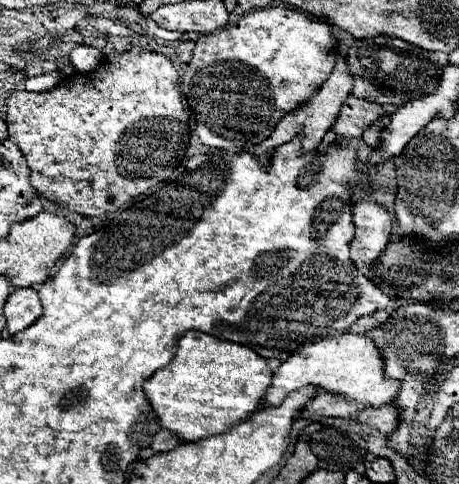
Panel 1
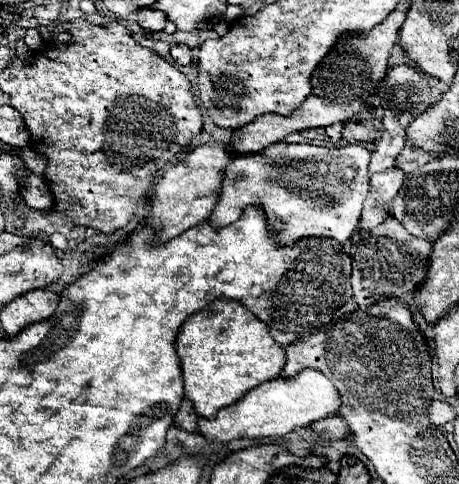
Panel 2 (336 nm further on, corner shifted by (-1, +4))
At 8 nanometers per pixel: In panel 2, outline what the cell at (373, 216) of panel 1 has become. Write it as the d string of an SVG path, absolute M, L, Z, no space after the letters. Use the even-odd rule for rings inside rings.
M391 168L387 172L379 172L371 176L371 194L365 200L359 222L363 230L375 228L391 216L391 202L397 198L403 186L403 178L405 174L399 168Z

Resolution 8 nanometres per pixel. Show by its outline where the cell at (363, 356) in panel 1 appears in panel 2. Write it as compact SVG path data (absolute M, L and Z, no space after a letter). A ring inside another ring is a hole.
M303 368L291 378L275 378L253 388L243 400L219 410L213 420L201 418L199 432L209 440L229 442L235 438L259 438L259 436L283 436L299 426L311 426L317 420L333 416L341 408L339 390L319 370Z

